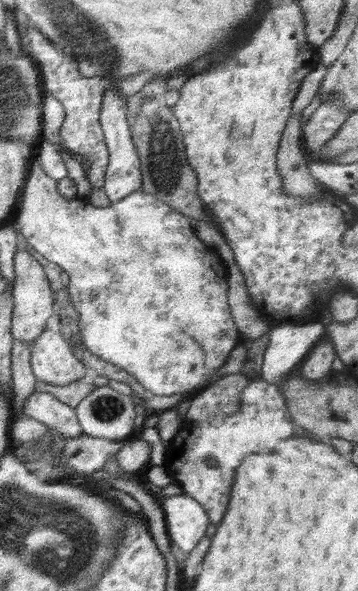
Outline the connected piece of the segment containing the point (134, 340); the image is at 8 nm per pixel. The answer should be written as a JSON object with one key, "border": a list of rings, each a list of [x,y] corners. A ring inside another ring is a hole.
{"border":[[[37,155],[16,220],[18,232],[29,246],[68,274],[68,294],[79,314],[80,336],[85,347],[102,360],[133,374],[156,396],[188,393],[194,396],[202,391],[218,379],[217,370],[240,338],[227,301],[228,274],[220,266],[218,256],[194,234],[190,224],[187,216],[141,189],[104,208],[89,201],[84,204],[78,198],[68,199],[58,193],[58,180],[48,176],[44,160]]]}

